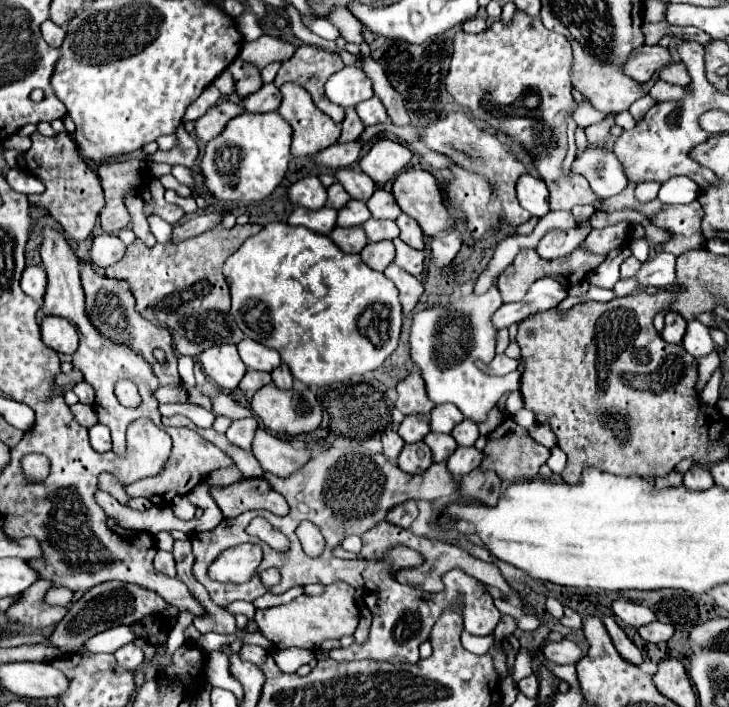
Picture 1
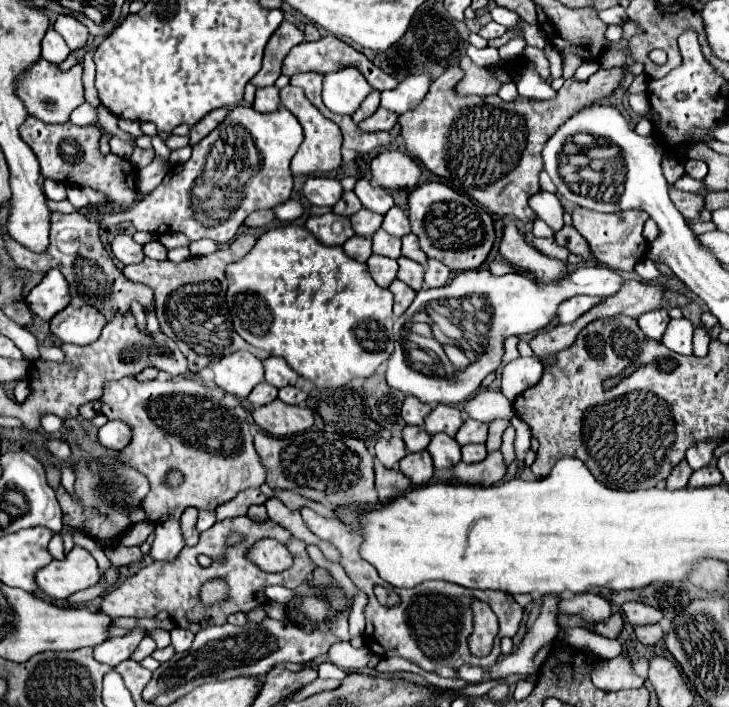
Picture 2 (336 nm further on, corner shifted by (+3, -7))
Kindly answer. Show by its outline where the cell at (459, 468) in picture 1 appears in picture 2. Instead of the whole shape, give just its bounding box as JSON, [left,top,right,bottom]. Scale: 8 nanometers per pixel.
[462,444,488,464]

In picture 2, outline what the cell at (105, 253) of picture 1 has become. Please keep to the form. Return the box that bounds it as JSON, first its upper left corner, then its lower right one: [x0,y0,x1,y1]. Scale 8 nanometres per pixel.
[112,234,144,264]

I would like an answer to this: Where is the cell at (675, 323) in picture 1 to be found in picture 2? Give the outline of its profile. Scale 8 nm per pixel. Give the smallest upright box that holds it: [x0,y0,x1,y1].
[638,308,668,340]

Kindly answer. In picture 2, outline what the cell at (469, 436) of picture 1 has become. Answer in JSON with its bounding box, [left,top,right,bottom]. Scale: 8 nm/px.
[456,418,488,446]

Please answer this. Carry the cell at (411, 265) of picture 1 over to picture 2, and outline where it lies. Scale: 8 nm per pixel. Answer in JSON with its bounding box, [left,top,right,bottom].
[398,256,424,292]

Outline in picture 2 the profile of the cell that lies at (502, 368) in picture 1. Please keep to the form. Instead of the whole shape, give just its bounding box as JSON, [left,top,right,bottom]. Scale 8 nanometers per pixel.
[502,356,542,402]

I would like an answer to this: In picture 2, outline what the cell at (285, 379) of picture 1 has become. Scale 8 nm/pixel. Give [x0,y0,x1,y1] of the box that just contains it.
[278,386,306,404]

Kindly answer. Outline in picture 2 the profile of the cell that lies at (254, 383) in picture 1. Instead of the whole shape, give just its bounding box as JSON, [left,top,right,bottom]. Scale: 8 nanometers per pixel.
[248,382,278,408]

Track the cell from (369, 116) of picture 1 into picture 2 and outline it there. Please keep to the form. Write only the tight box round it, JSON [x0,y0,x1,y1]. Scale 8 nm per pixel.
[380,74,430,116]

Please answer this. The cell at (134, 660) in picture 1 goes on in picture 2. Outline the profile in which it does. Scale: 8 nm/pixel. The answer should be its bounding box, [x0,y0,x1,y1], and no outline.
[130,636,156,662]

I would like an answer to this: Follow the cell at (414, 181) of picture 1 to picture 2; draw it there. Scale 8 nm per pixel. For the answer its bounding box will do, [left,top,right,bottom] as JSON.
[408,182,494,270]

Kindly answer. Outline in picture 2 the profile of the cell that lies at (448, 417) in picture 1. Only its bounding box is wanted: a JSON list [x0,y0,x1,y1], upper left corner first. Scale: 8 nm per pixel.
[424,404,462,436]

